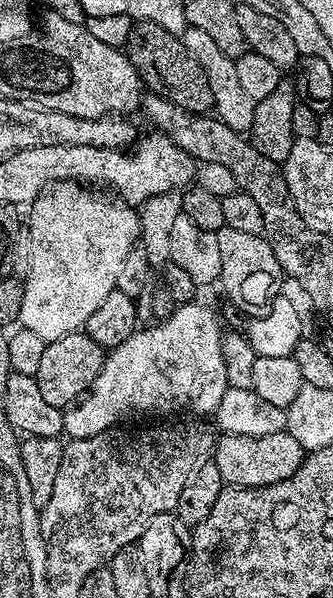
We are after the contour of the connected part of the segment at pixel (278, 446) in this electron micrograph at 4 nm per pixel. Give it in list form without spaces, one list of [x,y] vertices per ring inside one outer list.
[[[288,430],[273,432],[271,436],[235,436],[222,433],[213,447],[212,462],[219,468],[225,486],[263,488],[287,480],[303,464],[307,451]]]

